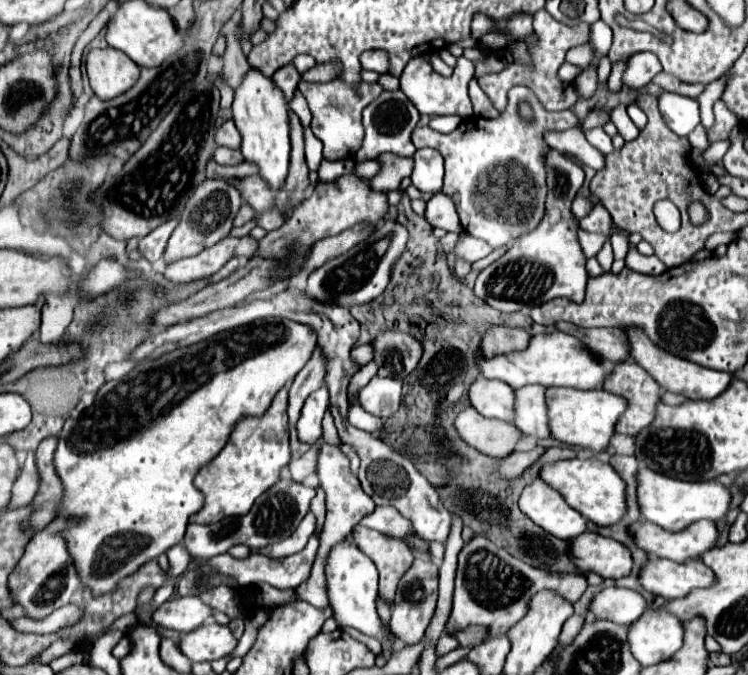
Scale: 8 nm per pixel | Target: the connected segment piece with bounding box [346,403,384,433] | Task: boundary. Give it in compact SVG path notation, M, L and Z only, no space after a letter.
M348 405L348 423L350 425L354 425L356 429L362 429L362 431L368 431L368 433L374 433L374 431L378 431L378 429L382 429L382 419L378 419L378 417L374 417L374 415L370 415L370 413L366 413L360 405Z

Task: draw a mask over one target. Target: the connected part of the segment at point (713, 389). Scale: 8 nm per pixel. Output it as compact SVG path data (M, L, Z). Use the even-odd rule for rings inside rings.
M624 327L624 333L626 333L626 339L630 339L630 357L640 367L644 367L664 391L680 393L688 399L714 399L722 391L726 391L726 387L730 385L730 377L732 377L730 373L714 371L714 369L696 365L692 361L674 357L668 351L662 351L656 343L650 343L650 339L646 339L646 333L640 327Z

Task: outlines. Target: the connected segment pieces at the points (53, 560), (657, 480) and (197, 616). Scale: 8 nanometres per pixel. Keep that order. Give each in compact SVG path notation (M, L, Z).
M54 519L44 531L40 531L28 545L18 561L18 567L10 573L8 587L10 595L14 595L14 603L20 605L30 619L44 619L54 609L64 607L70 603L72 593L80 587L80 579L74 571L70 555L66 551L64 539L58 535L68 523L64 519Z
M640 469L636 473L636 497L638 497L638 509L642 517L662 529L668 531L680 531L686 525L710 519L718 521L726 517L728 505L730 505L730 491L720 481L678 481L670 479L666 475L654 473L650 469Z
M176 597L162 603L152 621L164 629L174 629L178 633L188 633L208 621L212 621L212 609L204 605L198 597Z

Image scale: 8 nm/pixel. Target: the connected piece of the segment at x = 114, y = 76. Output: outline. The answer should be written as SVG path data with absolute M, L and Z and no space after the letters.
M106 47L106 49L90 49L90 53L86 57L86 73L88 73L88 81L90 81L90 87L96 97L114 99L114 95L126 93L138 81L140 67L132 59L128 59L126 53Z

